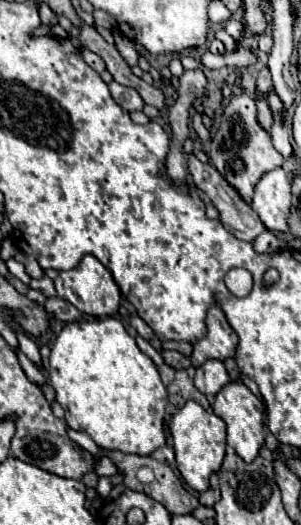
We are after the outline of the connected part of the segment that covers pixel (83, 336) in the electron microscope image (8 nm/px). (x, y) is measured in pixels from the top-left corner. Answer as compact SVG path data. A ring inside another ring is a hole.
M83 318L79 322L67 324L51 346L47 374L51 386L55 388L57 402L67 410L71 428L85 432L101 448L137 456L151 456L155 450L165 446L163 416L169 396L167 388L161 382L153 360L137 348L135 338L129 336L129 332L119 320Z

